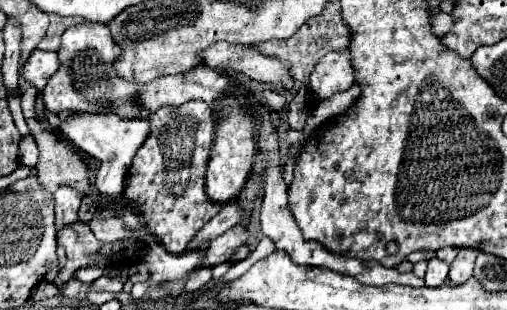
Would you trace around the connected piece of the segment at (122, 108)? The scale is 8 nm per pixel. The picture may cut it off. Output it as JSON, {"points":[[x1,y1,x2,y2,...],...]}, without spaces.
{"points":[[80,24,80,26,72,26,70,30,66,30,62,34,62,48,58,50,60,54,60,70,50,78,50,82,46,84,46,88,42,90,42,98,44,98,44,106,48,112,52,114,60,114,64,110,78,110,78,112,90,112,90,114,116,114,124,120,134,120,134,118,142,118,142,108,138,102,138,92,142,84,138,82,126,82,122,80,116,70,114,70,114,62,120,58,122,48,118,44,114,44,112,34,108,30,106,24]]}

